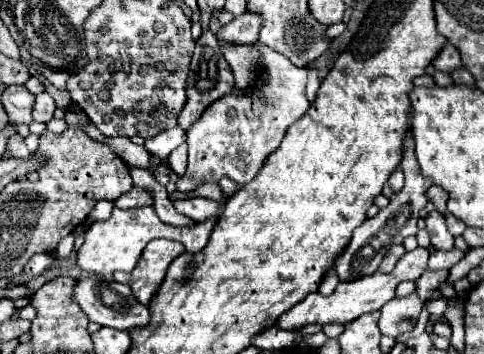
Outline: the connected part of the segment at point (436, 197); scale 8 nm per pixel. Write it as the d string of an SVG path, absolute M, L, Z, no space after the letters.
M431 185L431 187L427 189L427 201L431 201L439 213L445 213L447 191L443 191L443 189L441 189L441 187L437 187L437 185Z

